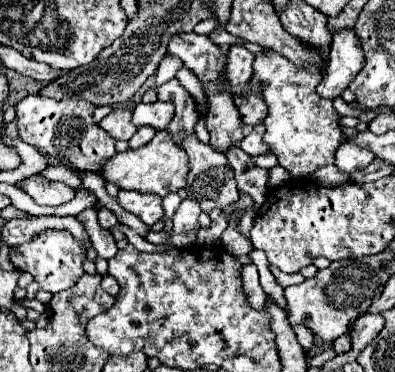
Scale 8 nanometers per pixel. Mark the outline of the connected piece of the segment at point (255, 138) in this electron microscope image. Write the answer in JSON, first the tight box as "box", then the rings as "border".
{"box":[241,124,269,156],"border":[[[257,124],[257,126],[253,126],[253,130],[241,140],[241,148],[247,152],[247,154],[251,154],[251,156],[259,156],[259,154],[265,154],[269,148],[263,144],[263,140],[261,140],[261,136],[263,136],[263,132],[265,132],[265,126],[263,124]]]}

